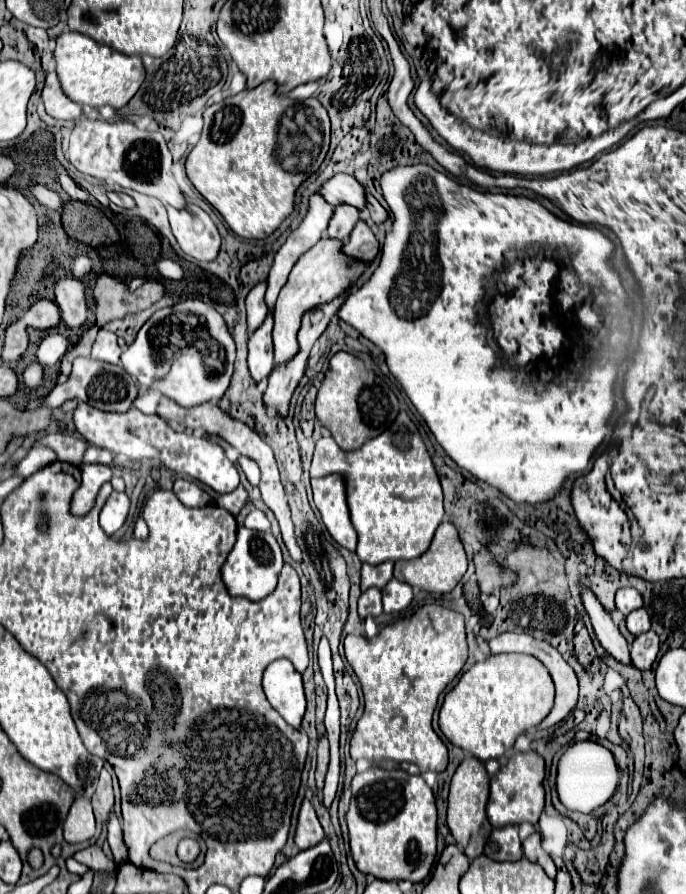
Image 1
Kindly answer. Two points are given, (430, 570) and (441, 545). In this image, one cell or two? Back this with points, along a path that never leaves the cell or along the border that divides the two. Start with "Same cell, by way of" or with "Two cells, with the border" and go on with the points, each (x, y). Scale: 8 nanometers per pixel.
Same cell, by way of (441, 563)

